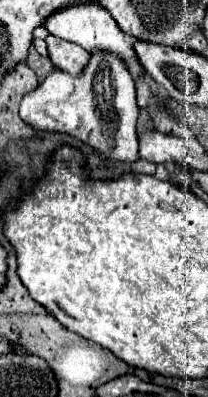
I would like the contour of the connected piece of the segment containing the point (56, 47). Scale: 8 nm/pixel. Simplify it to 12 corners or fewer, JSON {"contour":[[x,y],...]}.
{"contour":[[52,34],[48,58],[70,74],[82,72],[90,54]]}

